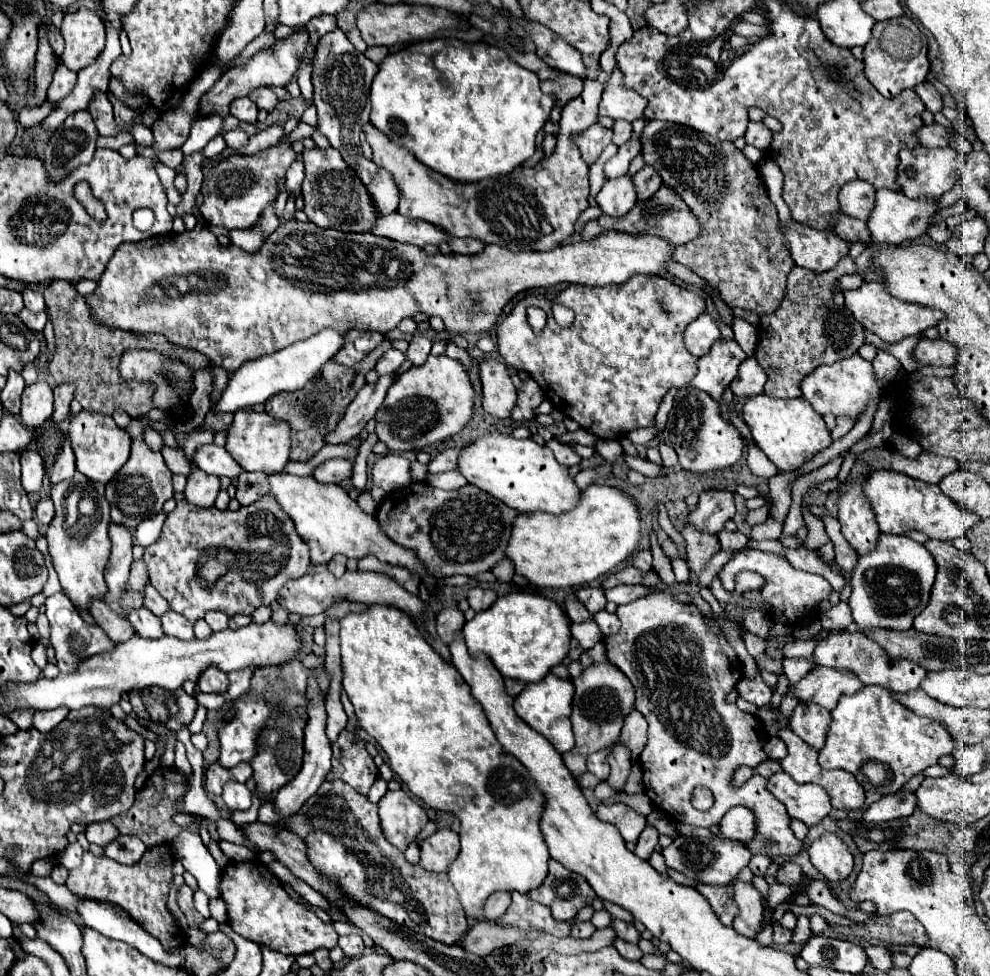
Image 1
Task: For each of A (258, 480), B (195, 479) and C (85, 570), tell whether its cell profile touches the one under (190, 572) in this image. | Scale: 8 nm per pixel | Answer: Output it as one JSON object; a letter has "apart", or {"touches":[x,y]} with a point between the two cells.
{"A":{"touches":[256,500]},"B":{"touches":[196,506]},"C":"apart"}

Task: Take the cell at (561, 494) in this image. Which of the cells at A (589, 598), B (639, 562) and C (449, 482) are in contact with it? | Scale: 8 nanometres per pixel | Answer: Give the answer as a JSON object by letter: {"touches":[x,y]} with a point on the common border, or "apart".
{"A":"apart","B":"apart","C":{"touches":[463,475]}}

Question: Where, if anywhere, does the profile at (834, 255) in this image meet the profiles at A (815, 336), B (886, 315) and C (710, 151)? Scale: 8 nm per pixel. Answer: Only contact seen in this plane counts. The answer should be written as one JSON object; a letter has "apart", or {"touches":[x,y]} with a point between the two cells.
{"A":{"touches":[819,272]},"B":"apart","C":{"touches":[788,244]}}

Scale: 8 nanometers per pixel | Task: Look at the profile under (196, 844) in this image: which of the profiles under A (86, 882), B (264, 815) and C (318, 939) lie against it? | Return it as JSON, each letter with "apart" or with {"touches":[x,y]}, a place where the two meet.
{"A":{"touches":[171,851]},"B":"apart","C":{"touches":[219,882]}}

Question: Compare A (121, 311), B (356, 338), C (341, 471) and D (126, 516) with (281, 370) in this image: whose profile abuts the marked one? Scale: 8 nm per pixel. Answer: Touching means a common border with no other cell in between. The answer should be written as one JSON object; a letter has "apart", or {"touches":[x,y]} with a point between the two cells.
{"A":{"touches":[287,346]},"B":{"touches":[340,348]},"C":"apart","D":"apart"}

